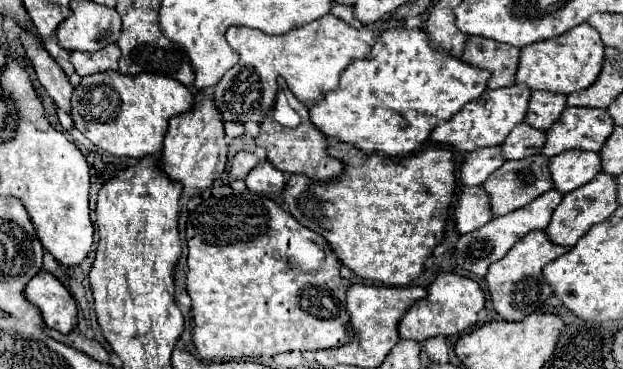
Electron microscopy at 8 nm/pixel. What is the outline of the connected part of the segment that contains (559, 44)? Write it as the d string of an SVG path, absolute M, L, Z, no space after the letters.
M580 24L562 36L534 42L522 48L516 82L526 84L532 90L572 94L594 84L594 80L602 70L602 62L604 62L604 44L598 36L598 30L590 28L590 24Z

